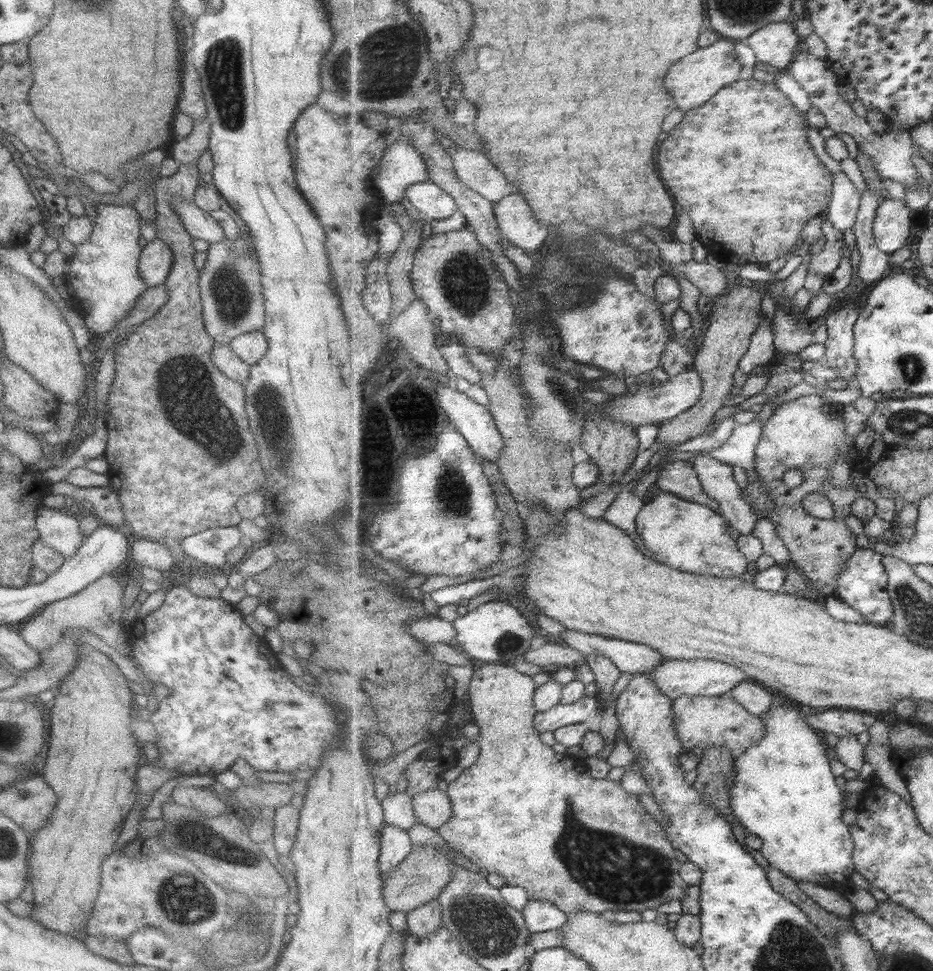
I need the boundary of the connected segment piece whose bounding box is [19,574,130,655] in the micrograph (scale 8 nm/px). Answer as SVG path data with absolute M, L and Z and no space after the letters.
M104 574L103 576L97 577L97 580L91 581L85 588L75 592L75 594L45 605L45 608L43 608L40 614L35 616L32 620L29 620L29 622L25 623L25 626L21 628L21 631L19 631L21 639L38 654L41 654L43 650L54 646L57 641L63 640L69 631L79 629L87 631L88 634L96 635L105 645L112 647L121 655L126 655L130 647L125 638L126 632L123 632L126 625L121 624L121 616L124 610L122 606L123 592L124 588L115 580L114 574Z

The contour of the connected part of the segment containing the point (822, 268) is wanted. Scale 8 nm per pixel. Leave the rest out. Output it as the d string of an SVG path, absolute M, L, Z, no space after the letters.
M827 220L824 222L823 234L826 239L825 246L820 253L810 254L812 260L808 264L807 271L826 281L839 268L839 262L843 260L847 246L843 240L843 232L837 230L837 227L833 227L833 224Z

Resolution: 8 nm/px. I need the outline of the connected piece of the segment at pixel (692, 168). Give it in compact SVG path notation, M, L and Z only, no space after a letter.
M753 77L741 78L729 86L719 90L703 108L687 112L685 120L671 132L669 140L661 142L659 146L659 172L665 184L669 186L669 192L677 198L677 202L691 214L695 228L698 232L698 240L707 250L711 250L717 258L723 262L733 262L733 264L745 265L747 263L772 263L783 259L789 252L801 249L801 235L808 223L819 217L825 217L828 207L832 202L834 190L834 178L831 171L827 169L821 161L812 144L809 141L809 124L805 114L791 102L785 92L781 92L777 83L764 83L755 80Z

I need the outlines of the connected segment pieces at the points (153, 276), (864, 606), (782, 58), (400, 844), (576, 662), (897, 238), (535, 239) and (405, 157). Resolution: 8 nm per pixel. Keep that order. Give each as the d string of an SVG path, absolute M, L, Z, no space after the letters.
M157 237L143 246L137 262L137 271L145 282L145 287L163 285L171 270L171 262L171 249Z
M871 548L857 550L851 560L843 564L843 572L834 593L837 598L858 610L865 622L877 625L891 623L895 616L895 606L889 594L888 570L883 564L883 556L884 554Z
M793 21L773 22L757 30L745 42L755 52L758 63L786 70L796 60L803 38L795 31Z
M386 825L383 830L380 854L380 869L384 876L393 868L397 868L414 848L410 834L406 830L399 826Z
M550 642L539 649L530 649L521 660L548 671L562 668L575 670L579 665L587 663L586 656L579 650Z
M885 200L881 204L874 223L874 236L879 250L893 256L910 240L911 210L905 200Z
M510 194L495 203L494 214L503 236L525 252L537 252L549 236L547 226L537 220L521 194Z
M401 135L390 143L389 151L372 175L372 182L386 203L399 203L405 200L409 186L431 178L424 154L420 154L412 138Z

